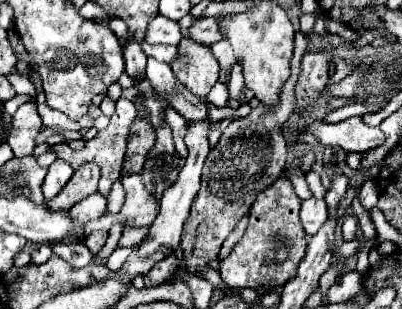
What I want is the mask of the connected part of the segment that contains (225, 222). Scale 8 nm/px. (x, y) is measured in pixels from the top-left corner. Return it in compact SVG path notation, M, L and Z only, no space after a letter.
M296 33L296 47L292 57L292 75L282 87L280 93L280 105L266 109L266 107L254 107L252 113L246 117L250 123L244 123L244 119L232 121L220 141L210 151L204 171L202 171L202 185L198 191L198 197L194 197L194 205L190 209L190 217L186 219L186 229L182 237L182 251L186 269L190 273L198 273L208 269L208 261L216 259L224 239L230 235L230 231L236 227L236 223L250 211L256 195L270 187L284 171L286 165L286 141L282 135L282 127L288 121L290 113L294 111L294 85L298 79L300 59L306 53L308 35Z

